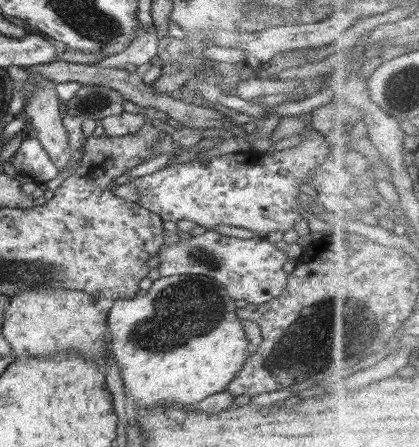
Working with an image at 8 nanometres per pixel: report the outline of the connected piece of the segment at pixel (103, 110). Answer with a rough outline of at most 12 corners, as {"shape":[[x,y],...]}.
{"shape":[[83,85],[63,102],[64,114],[92,118],[121,114],[124,96]]}

